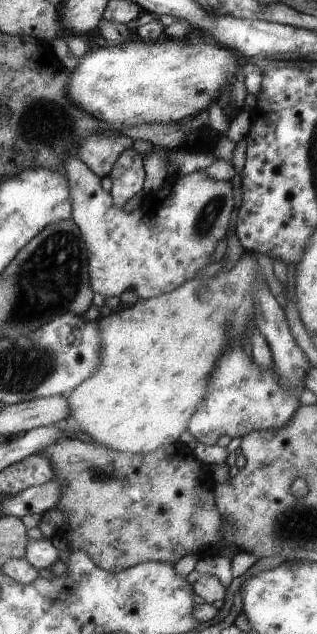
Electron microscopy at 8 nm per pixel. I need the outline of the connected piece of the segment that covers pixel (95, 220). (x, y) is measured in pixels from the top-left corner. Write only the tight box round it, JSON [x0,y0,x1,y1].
[62,152,234,300]

